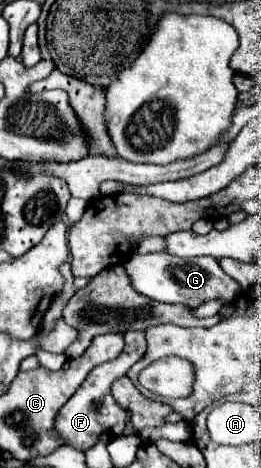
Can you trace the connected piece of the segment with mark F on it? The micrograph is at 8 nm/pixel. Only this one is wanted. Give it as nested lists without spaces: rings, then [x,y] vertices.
[[[129,331],[125,333],[125,347],[121,351],[121,355],[113,361],[101,363],[99,367],[95,367],[87,381],[77,389],[77,393],[67,401],[67,405],[59,411],[57,419],[55,419],[55,429],[61,433],[61,437],[67,441],[67,445],[73,445],[75,449],[89,449],[95,445],[95,441],[99,441],[103,435],[109,435],[111,429],[115,427],[115,423],[119,419],[127,419],[127,411],[117,405],[117,401],[111,395],[111,383],[125,375],[129,371],[131,365],[135,365],[147,351],[147,341],[145,341],[145,333],[143,331]]]

